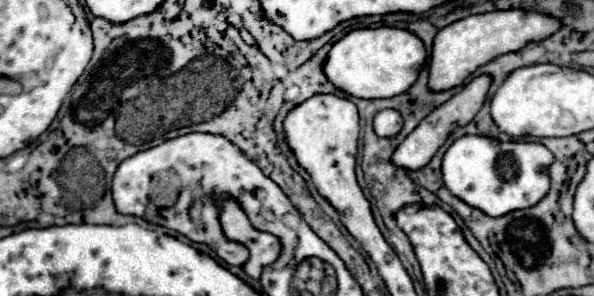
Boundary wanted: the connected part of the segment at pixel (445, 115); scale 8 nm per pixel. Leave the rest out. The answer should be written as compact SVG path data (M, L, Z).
M488 75L474 77L460 93L456 93L452 99L448 99L446 103L442 103L426 119L420 121L420 125L396 147L396 151L392 155L392 163L398 165L398 167L404 167L408 171L418 171L418 169L426 167L430 163L432 155L444 145L444 141L452 133L452 129L458 127L458 125L468 125L474 119L474 115L480 111L482 103L486 101L488 87L490 87L490 77Z

